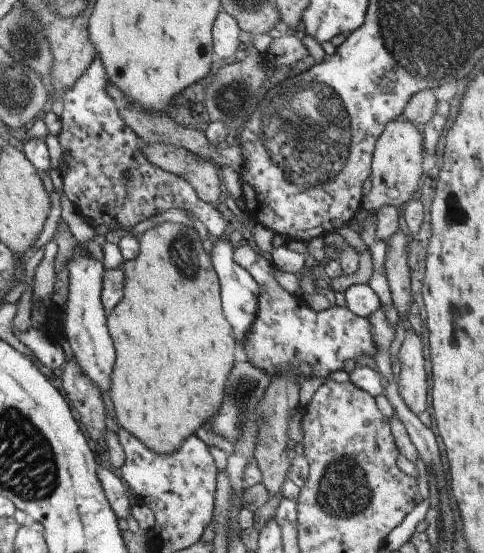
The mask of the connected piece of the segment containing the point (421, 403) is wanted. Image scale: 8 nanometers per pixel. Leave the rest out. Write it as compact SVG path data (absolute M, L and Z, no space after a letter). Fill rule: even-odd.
M406 326L406 336L399 350L401 372L398 380L399 394L413 414L421 414L427 408L427 376L423 346L413 330Z

